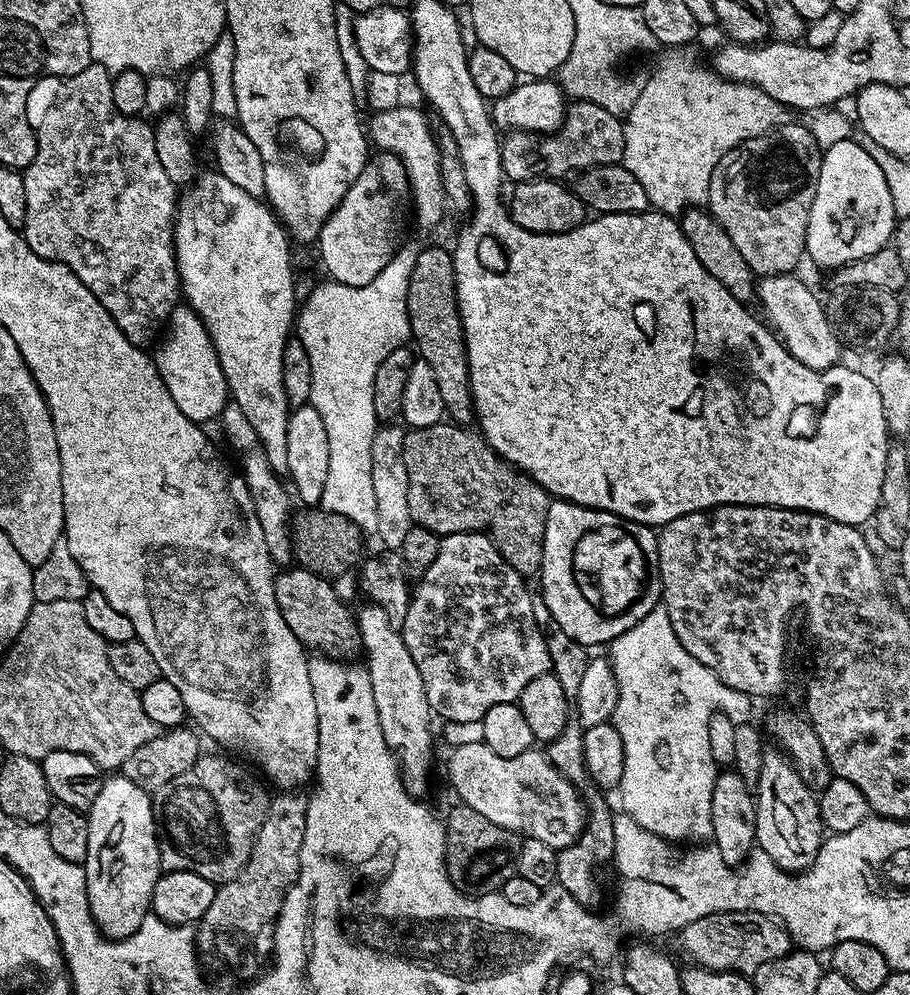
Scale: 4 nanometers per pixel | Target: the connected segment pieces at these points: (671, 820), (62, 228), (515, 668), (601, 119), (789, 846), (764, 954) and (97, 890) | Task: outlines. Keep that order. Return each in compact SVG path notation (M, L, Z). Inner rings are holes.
M663 606L650 610L650 614L646 614L646 618L642 618L642 622L638 622L633 628L626 630L626 634L622 634L617 640L613 640L610 651L612 651L612 654L610 653L612 670L618 686L617 708L613 710L610 720L611 723L616 725L618 734L622 734L622 742L624 743L624 769L622 770L622 778L618 789L620 800L624 803L623 811L632 816L640 826L650 830L655 836L660 836L663 840L669 842L681 842L680 840L688 840L684 842L707 841L712 834L710 806L714 798L714 782L718 775L718 765L710 750L710 726L708 723L714 713L724 712L732 718L736 725L747 724L750 720L748 711L751 710L753 701L745 692L735 692L732 688L725 686L709 668L702 666L702 662L698 662L698 658L694 658L684 649L678 634L674 634L674 626L670 622L668 611Z
M95 62L82 70L82 74L46 76L33 84L26 102L26 114L36 131L36 153L34 162L23 169L26 222L22 235L34 254L66 265L78 279L88 276L85 286L104 276L100 248L116 248L117 254L122 254L124 248L132 248L132 256L140 260L140 244L160 244L160 296L168 296L168 304L175 308L182 296L174 239L178 188L172 184L158 159L153 125L147 119L118 112L111 97L112 84L110 73Z
M454 533L441 539L437 558L419 577L417 584L420 585L417 588L415 585L402 635L410 658L414 658L414 666L418 666L418 674L422 674L428 704L437 717L456 724L475 725L483 720L490 706L517 703L522 690L526 690L526 682L552 668L549 641L544 641L543 634L536 628L524 632L528 620L535 618L535 610L528 604L516 604L512 608L512 600L522 599L524 592L519 579L512 578L509 584L504 581L504 572L508 571L507 562L488 534ZM480 599L488 600L488 609L480 605Z
M577 99L567 105L558 134L509 131L500 141L502 170L509 181L568 178L592 167L619 164L624 158L624 120L593 100Z
M780 750L765 751L756 797L756 844L772 863L785 872L799 874L816 860L822 843L820 805L810 784L796 772L792 761Z
M761 912L706 914L706 918L698 918L698 922L690 922L685 928L679 929L679 936L681 950L692 959L689 961L695 967L708 968L711 972L739 972L746 977L755 974L758 966L766 966L766 962L774 962L774 958L782 958L794 948L794 940L789 936L788 929L779 920L763 916Z
M112 774L103 781L98 798L88 808L90 850L82 865L90 914L109 940L133 936L149 916L154 886L162 874L154 800L130 778Z

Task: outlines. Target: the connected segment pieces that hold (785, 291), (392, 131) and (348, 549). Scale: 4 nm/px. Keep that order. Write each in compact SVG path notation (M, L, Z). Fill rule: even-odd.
M787 274L763 277L757 285L757 299L762 304L769 327L776 332L793 361L824 371L839 361L842 342L817 296L796 276Z
M399 106L394 109L386 110L385 112L377 112L375 115L372 116L372 121L367 121L366 124L366 132L367 135L370 137L371 143L373 145L377 144L377 149L380 152L388 152L392 156L396 156L400 161L404 164L404 169L406 170L406 174L408 175L408 186L410 189L410 200L411 203L414 205L414 212L416 208L416 220L418 223L421 224L424 228L432 228L435 226L436 223L439 222L443 216L446 216L446 201L444 199L444 191L442 190L442 178L440 177L440 151L438 150L438 146L436 145L436 137L434 135L434 128L433 125L430 123L428 125L428 120L426 117L423 116L422 113L419 112L416 108L406 108L406 106Z
M308 506L300 511L297 511L290 521L295 563L314 574L329 578L351 573L365 555L365 533L361 532L351 518L343 516L341 512L326 512L319 506Z

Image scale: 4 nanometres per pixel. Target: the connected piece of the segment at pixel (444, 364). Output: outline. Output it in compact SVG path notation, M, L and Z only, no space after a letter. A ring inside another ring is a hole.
M426 246L420 250L411 270L410 286L407 287L407 314L417 353L423 363L432 366L438 380L447 419L461 426L471 425L474 420L472 387L468 355L465 354L464 328L457 310L456 275L453 273L453 258L449 249Z

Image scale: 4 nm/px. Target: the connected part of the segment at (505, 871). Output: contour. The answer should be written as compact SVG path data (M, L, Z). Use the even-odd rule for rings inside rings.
M457 803L455 807L449 810L448 820L446 816L443 821L444 864L448 867L448 876L453 884L468 890L484 890L489 887L487 884L491 880L503 882L517 875L516 863L520 853L521 837L490 822L490 818L482 818L482 814L478 814L478 810L470 806ZM470 854L472 854L472 874L470 874Z

